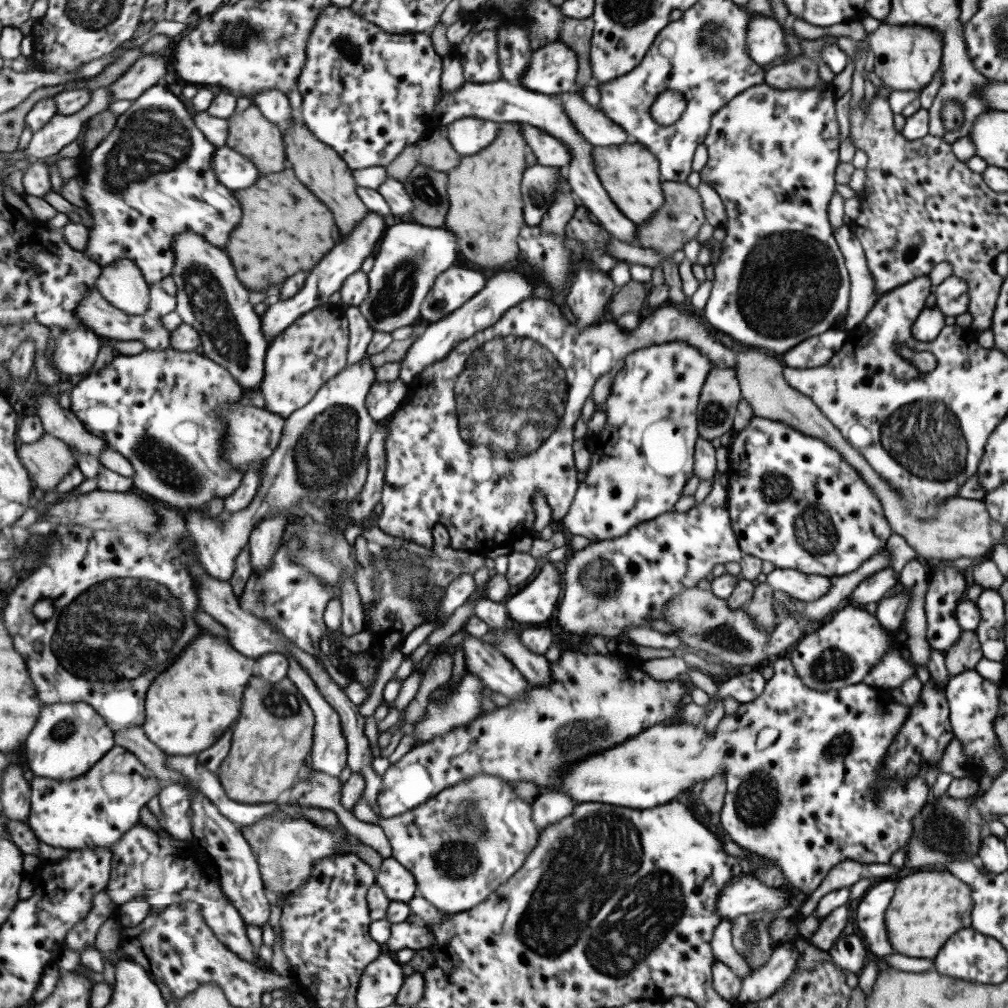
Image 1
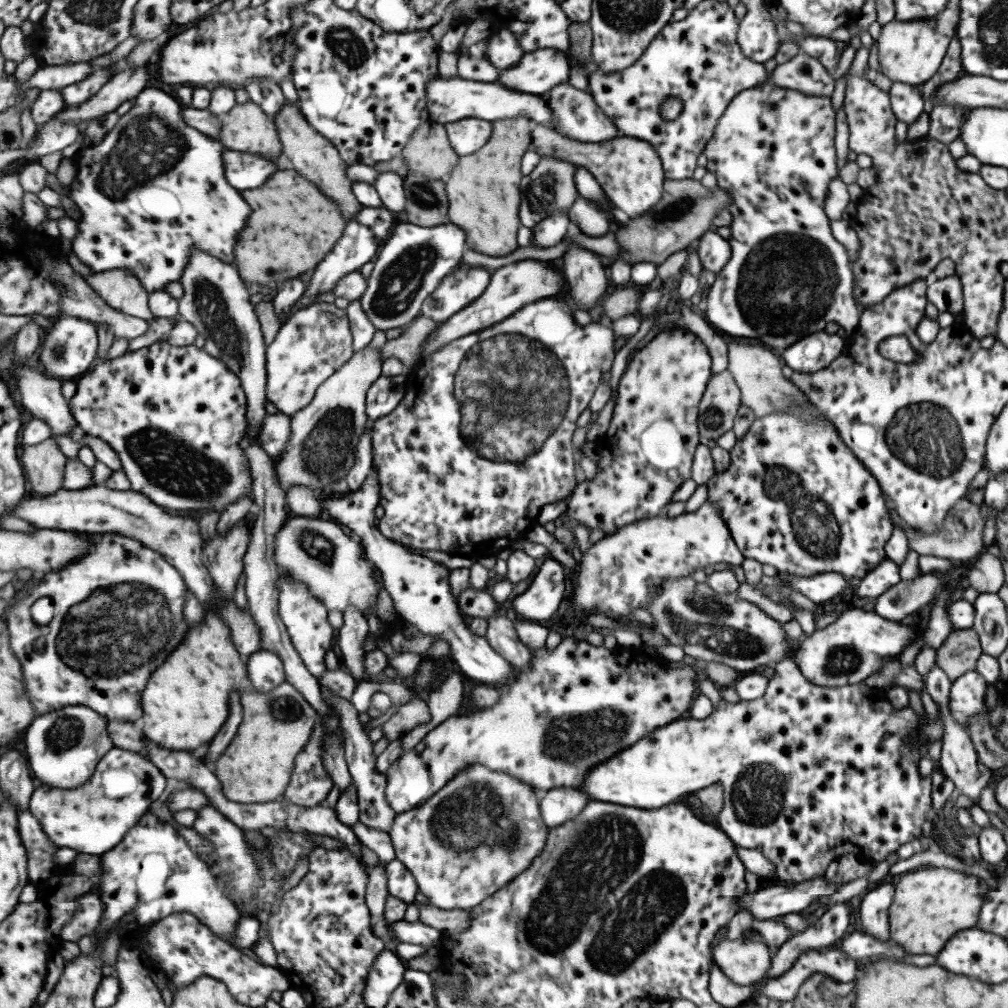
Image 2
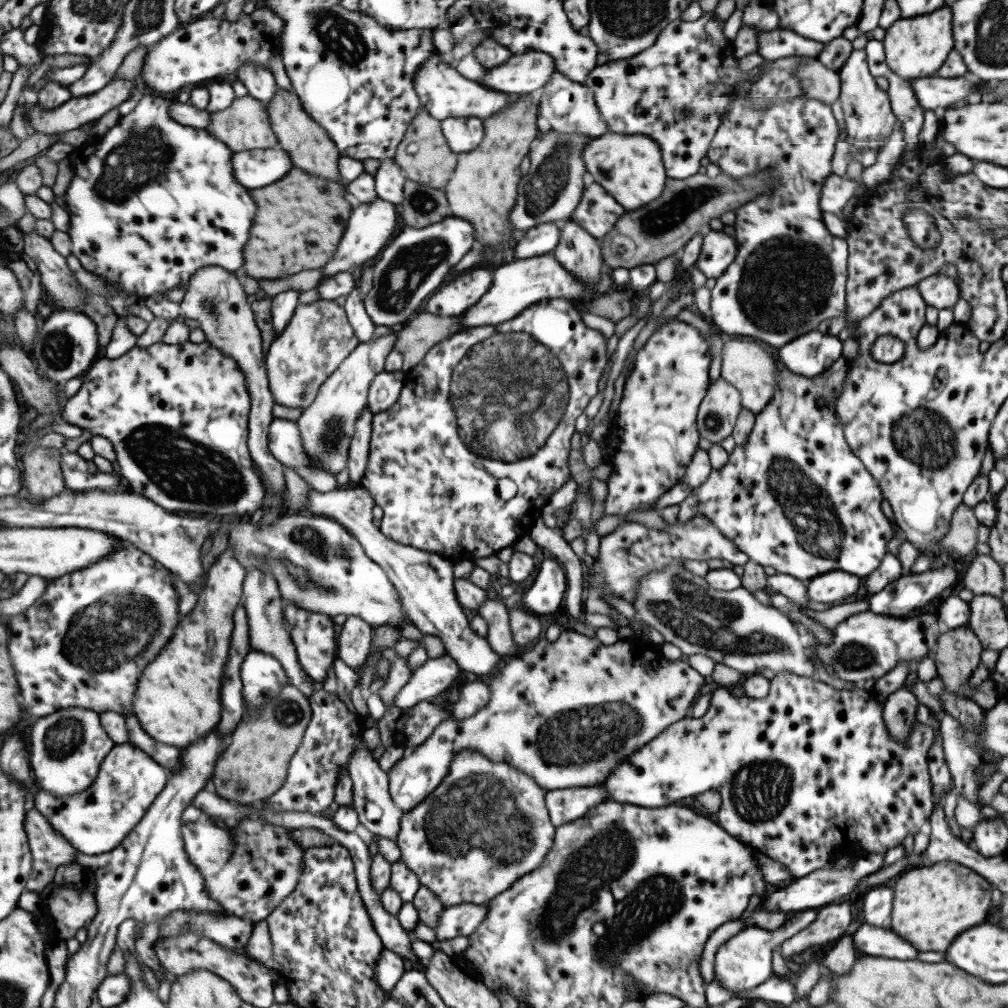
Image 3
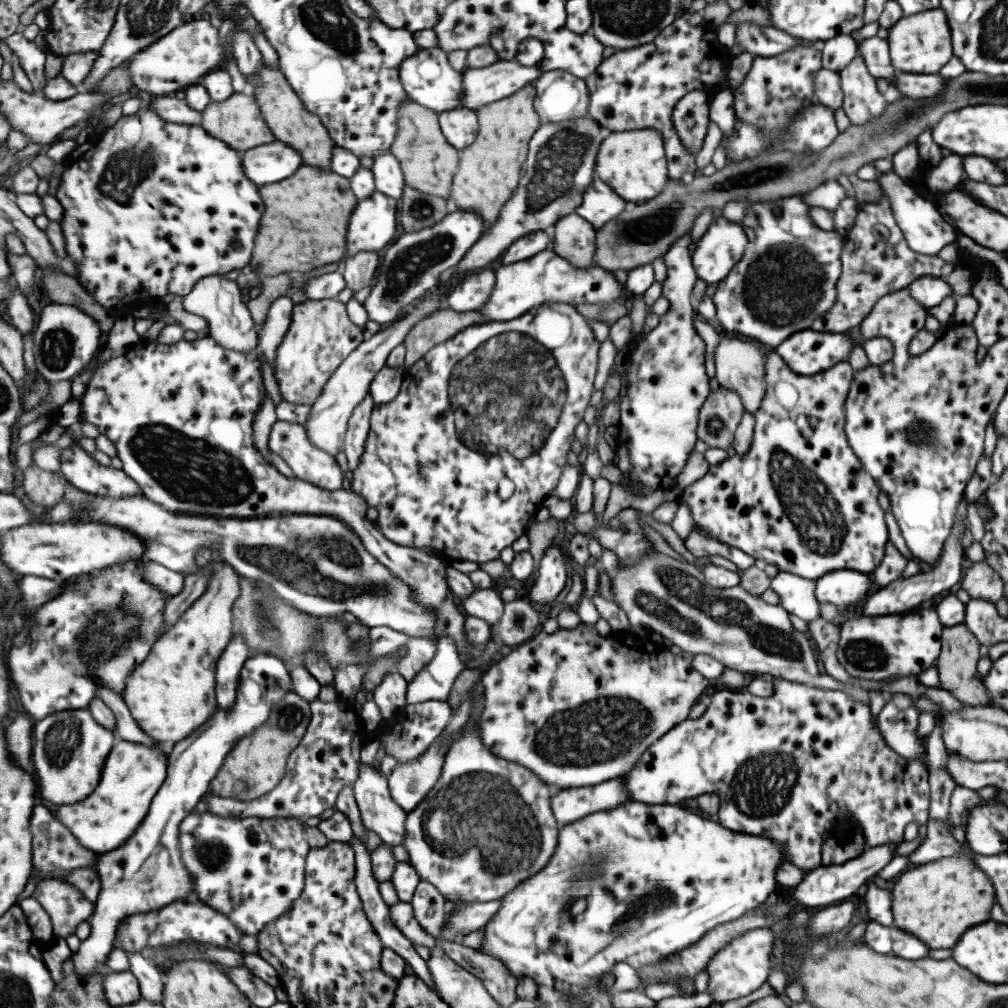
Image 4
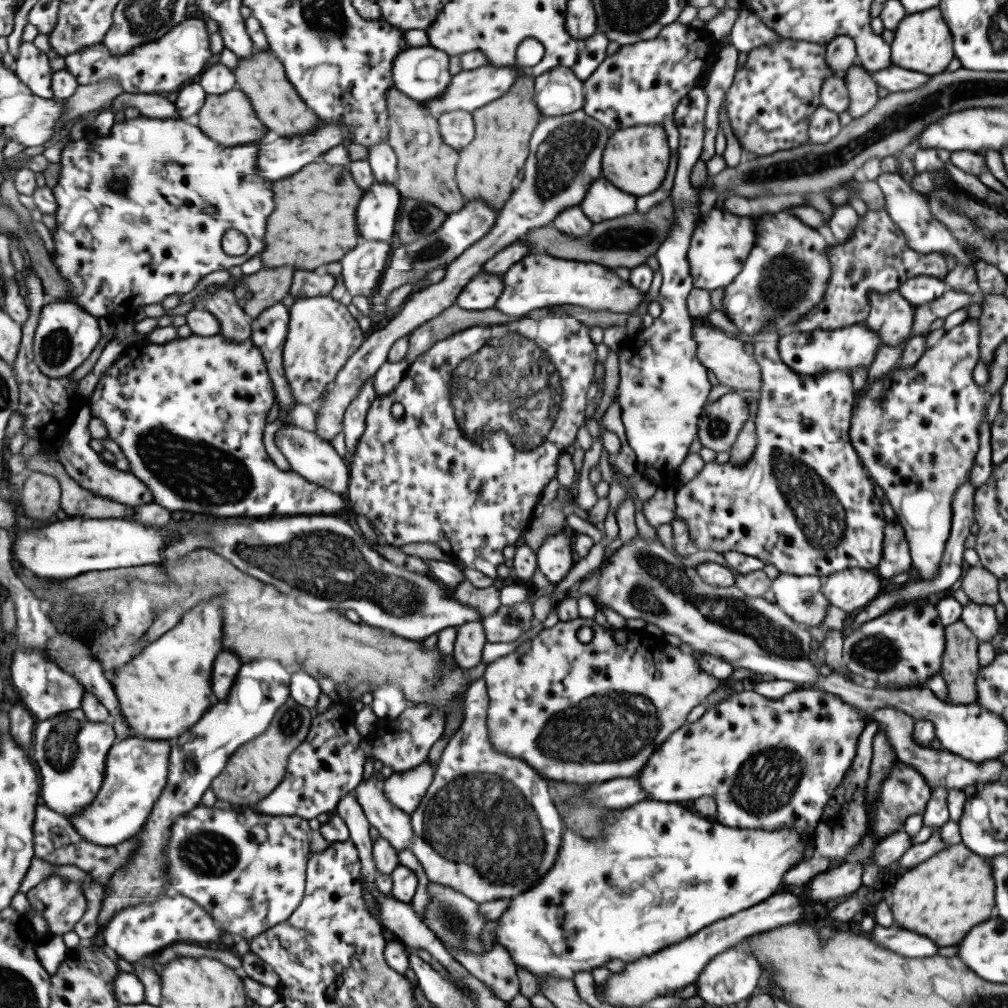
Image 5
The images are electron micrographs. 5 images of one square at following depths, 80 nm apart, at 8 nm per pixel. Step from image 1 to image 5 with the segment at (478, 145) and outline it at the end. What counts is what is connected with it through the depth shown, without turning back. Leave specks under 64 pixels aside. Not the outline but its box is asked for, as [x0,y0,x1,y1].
[438,110,476,151]

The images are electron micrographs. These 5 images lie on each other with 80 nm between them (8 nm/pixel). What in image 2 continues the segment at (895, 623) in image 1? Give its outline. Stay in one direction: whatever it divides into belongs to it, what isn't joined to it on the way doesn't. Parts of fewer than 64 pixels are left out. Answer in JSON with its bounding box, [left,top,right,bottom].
[872,573,944,621]

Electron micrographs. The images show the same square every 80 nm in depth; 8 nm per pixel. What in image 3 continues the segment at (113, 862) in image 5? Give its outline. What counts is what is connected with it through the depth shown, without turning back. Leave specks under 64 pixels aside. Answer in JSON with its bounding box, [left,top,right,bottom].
[25,802,78,894]

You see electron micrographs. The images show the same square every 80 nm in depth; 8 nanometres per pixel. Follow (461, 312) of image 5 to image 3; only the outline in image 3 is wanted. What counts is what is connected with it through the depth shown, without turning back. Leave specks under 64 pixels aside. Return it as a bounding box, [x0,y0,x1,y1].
[393,311,463,372]

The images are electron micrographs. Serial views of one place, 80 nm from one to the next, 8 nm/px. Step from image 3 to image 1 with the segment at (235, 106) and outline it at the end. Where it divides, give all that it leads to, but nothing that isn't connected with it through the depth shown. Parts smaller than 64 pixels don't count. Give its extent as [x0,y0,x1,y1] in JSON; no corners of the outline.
[227,103,288,176]

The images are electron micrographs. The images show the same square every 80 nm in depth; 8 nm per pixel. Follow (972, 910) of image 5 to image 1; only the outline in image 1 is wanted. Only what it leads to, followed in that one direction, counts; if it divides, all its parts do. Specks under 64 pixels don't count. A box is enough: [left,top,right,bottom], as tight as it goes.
[885,871,971,958]

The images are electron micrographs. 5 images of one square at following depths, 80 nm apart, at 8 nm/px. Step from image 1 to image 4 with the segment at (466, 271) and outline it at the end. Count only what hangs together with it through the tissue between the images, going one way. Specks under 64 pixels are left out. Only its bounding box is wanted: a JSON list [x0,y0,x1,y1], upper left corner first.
[443,270,496,312]

